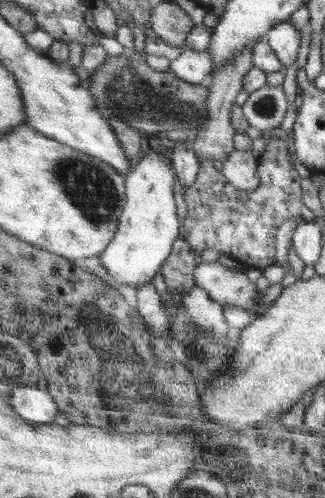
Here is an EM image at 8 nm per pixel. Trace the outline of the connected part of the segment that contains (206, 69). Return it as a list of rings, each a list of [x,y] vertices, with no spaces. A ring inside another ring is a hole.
[[[190,51],[184,53],[171,63],[171,69],[179,79],[192,84],[201,84],[213,71],[213,60],[210,53]]]

